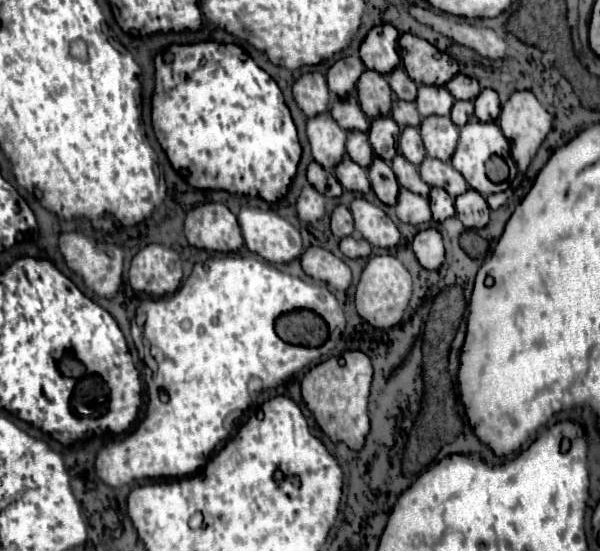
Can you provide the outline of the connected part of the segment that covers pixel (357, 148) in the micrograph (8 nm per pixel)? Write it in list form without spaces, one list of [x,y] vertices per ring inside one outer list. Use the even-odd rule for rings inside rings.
[[[350,133],[346,143],[346,153],[352,161],[356,161],[362,169],[368,169],[374,161],[374,151],[366,133]]]

